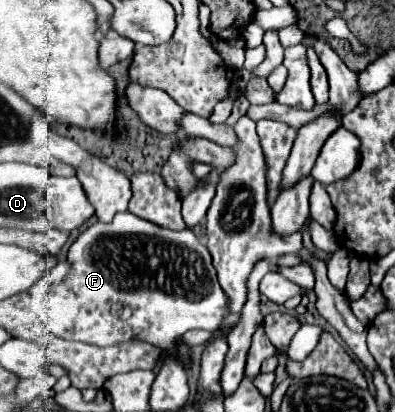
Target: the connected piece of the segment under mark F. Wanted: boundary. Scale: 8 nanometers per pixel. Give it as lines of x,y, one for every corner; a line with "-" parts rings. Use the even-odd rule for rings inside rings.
121,212
121,214
115,214
115,218
105,224
105,222
95,222
93,226
89,226
69,248
67,252
67,262
69,262
69,272
65,274
61,286
57,286
55,290
51,290
47,296
45,296
45,312
43,312
43,324
45,328
63,338
63,340
77,340
77,342
87,342
87,344
95,344
95,346
115,346
115,344
121,344
121,342
127,342
127,340
143,340
143,342
149,342
161,350
173,350
177,346
177,340
187,332
187,330
193,330
193,328
199,328
199,330
207,330
207,332
215,332
219,326
221,326
221,320
223,316
229,312
227,310
227,296
223,294
219,282
217,282
217,274
215,274
215,268
211,264
211,254
207,250
207,246
195,236
193,230
189,228
183,228
183,230
169,230
169,228
161,228
149,220
143,220
143,218
137,218
135,214
131,212

